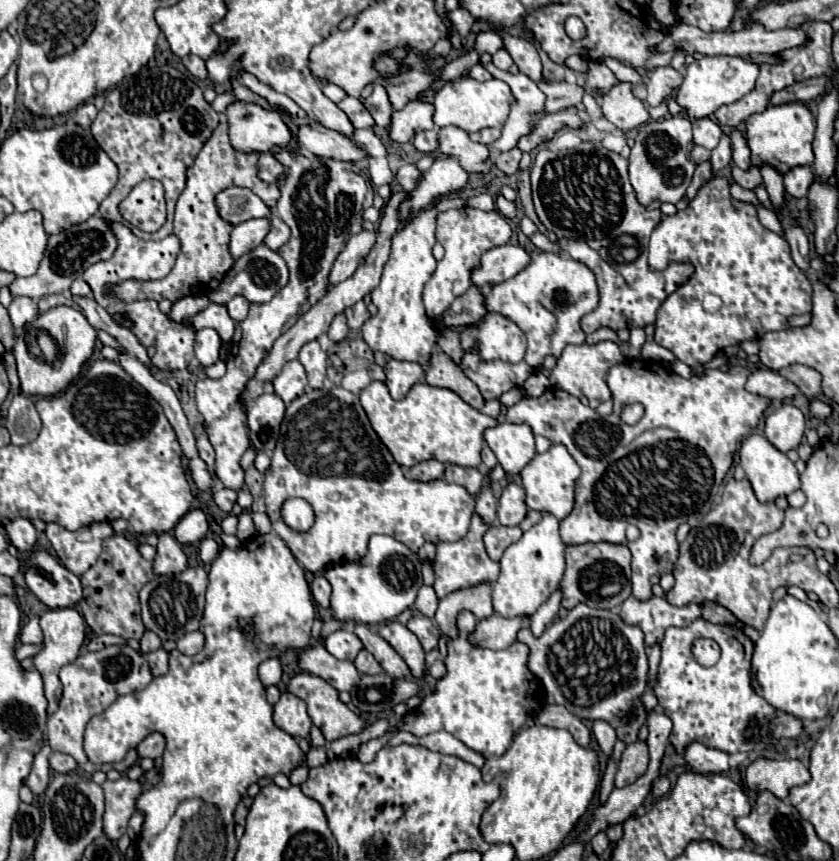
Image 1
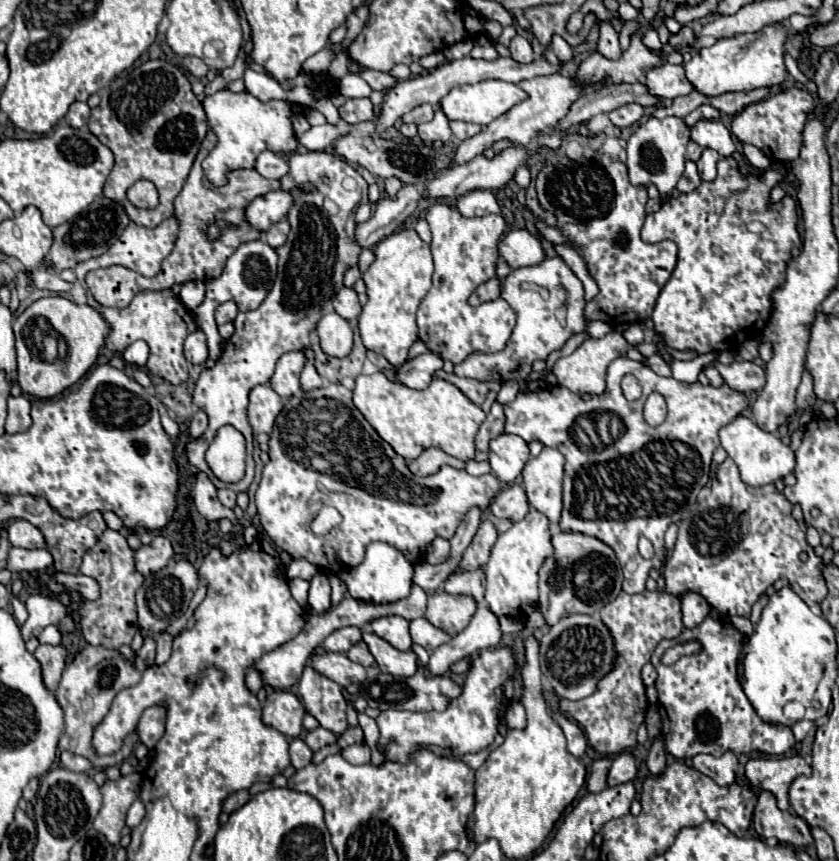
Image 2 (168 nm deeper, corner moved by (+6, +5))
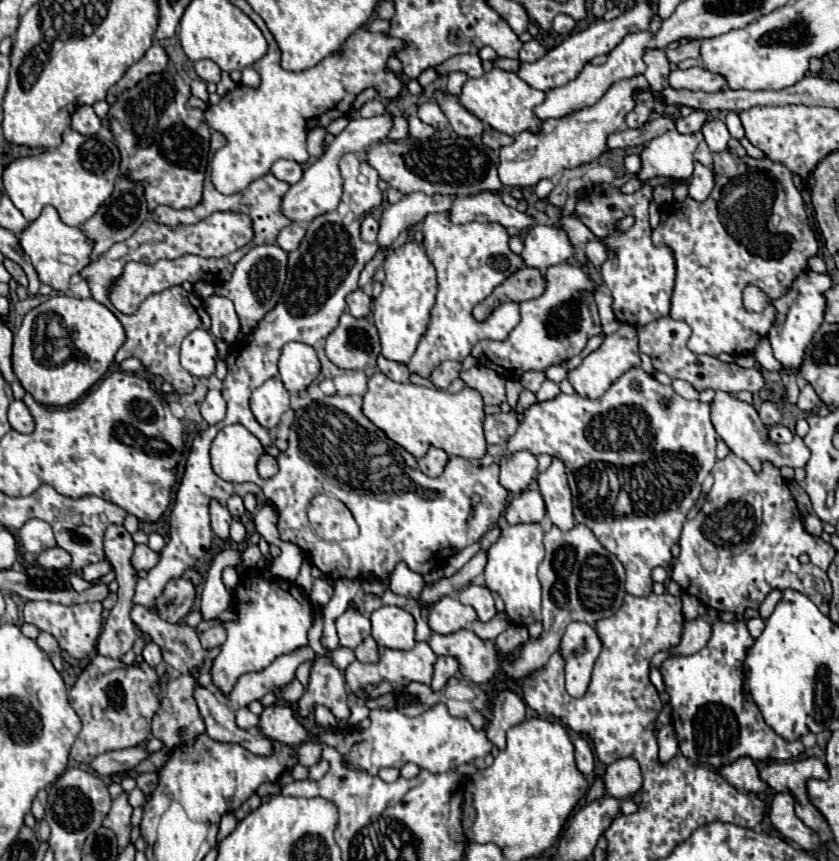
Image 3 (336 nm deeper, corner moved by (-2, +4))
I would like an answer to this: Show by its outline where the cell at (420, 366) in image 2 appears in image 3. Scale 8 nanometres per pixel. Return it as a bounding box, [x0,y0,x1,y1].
[430,360,460,388]

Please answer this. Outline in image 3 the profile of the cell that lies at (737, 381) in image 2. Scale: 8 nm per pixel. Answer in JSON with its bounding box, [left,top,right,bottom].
[638,316,764,394]

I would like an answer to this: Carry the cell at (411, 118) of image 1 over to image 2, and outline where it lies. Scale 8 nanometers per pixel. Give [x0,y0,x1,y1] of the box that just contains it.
[402,105,434,123]

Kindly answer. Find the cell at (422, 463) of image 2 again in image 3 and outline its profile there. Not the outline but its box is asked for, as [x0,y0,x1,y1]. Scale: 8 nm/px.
[418,448,448,476]

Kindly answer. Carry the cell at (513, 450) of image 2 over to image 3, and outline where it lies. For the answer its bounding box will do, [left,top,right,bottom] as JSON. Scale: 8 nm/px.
[500,450,536,494]

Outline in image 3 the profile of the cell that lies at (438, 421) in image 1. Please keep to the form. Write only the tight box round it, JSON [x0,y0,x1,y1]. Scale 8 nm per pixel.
[362,372,486,460]

